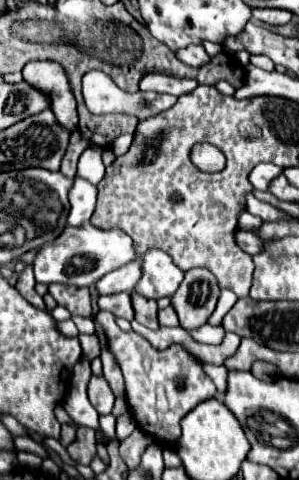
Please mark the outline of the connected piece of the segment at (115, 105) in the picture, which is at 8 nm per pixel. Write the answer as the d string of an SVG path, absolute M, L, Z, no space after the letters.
M89 70L83 76L85 104L93 114L135 114L147 120L159 112L169 110L177 98L157 92L125 92L105 72Z

